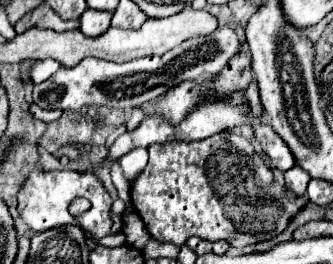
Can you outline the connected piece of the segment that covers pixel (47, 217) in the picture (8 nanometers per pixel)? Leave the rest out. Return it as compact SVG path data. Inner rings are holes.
M32 170L26 176L26 180L18 192L18 212L34 232L44 232L48 228L56 228L56 226L78 225L88 231L93 238L100 240L108 236L110 228L112 228L110 206L112 206L112 198L104 190L104 186L96 180L94 174L78 174L72 170L52 170L52 172ZM76 196L82 196L82 198L90 200L90 204L92 204L92 208L78 218L68 212L68 204Z

